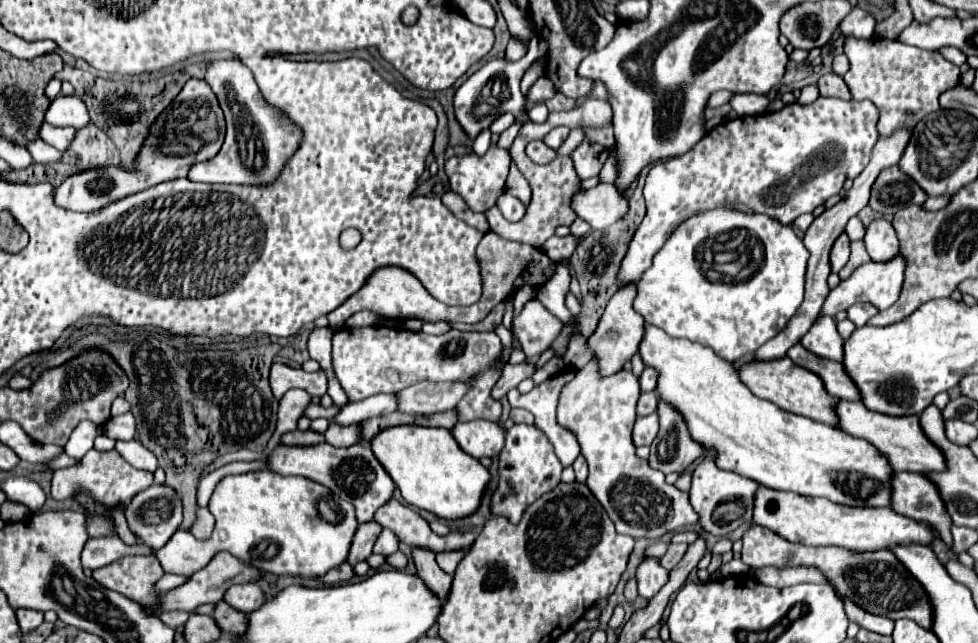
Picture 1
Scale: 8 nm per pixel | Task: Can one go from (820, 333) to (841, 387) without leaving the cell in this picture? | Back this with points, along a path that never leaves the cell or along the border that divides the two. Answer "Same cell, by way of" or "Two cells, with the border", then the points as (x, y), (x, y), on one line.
Two cells, with the border (800, 343), (807, 350), (809, 350), (809, 352), (813, 352), (813, 354), (816, 354), (821, 358), (828, 358), (829, 360), (834, 360), (842, 363)

